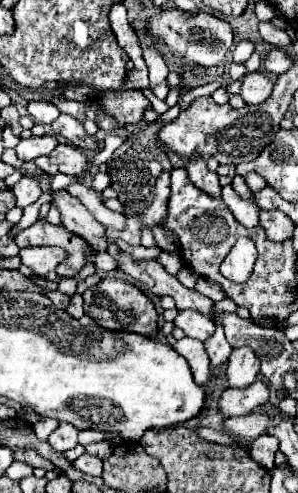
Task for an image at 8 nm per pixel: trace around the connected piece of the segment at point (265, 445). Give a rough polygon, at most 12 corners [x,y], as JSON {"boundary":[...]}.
{"boundary":[[266,434],[250,442],[248,454],[266,470],[274,468],[278,438]]}

